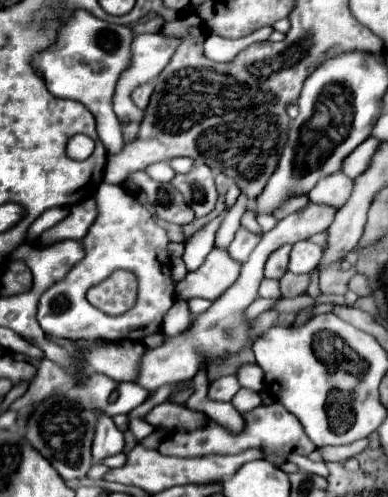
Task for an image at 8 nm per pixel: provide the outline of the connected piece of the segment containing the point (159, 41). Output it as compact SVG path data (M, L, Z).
M135 35L133 43L131 43L131 65L121 73L119 77L119 83L115 87L115 95L113 95L113 107L115 107L115 113L121 121L141 121L143 119L143 111L137 109L131 101L131 93L135 87L143 85L143 83L149 83L151 79L155 79L163 67L169 63L173 51L177 47L177 39L169 39L169 37L163 37L163 35Z

